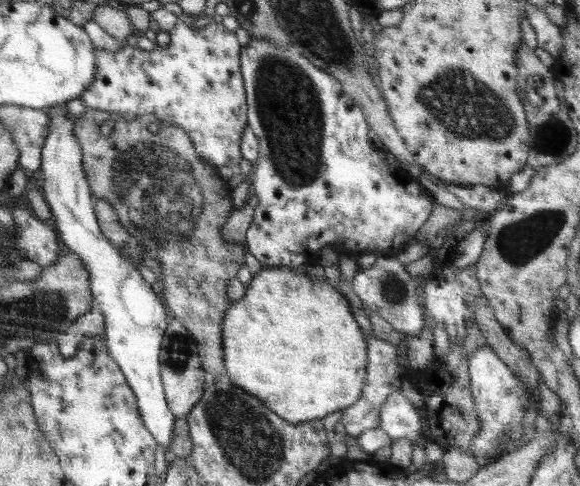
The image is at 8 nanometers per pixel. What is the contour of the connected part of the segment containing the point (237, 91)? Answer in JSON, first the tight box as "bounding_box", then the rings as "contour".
{"bounding_box":[80,18,248,169],"contour":[[[179,18],[170,31],[170,38],[166,47],[157,44],[153,51],[145,51],[128,44],[119,49],[118,53],[95,47],[97,75],[80,101],[88,108],[109,112],[115,118],[116,113],[120,113],[125,121],[133,121],[136,117],[153,113],[164,125],[179,127],[189,134],[202,161],[216,168],[228,166],[236,169],[242,158],[241,138],[244,128],[248,126],[248,106],[239,59],[242,47],[237,36],[223,24],[212,20],[198,26],[188,26],[183,18]]]}

